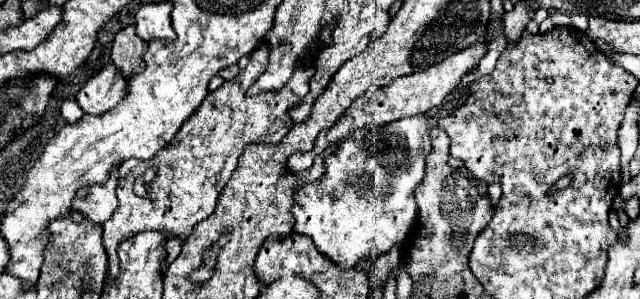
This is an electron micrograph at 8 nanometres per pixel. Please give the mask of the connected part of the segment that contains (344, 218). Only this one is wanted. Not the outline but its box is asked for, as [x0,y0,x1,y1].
[293,114,431,270]

